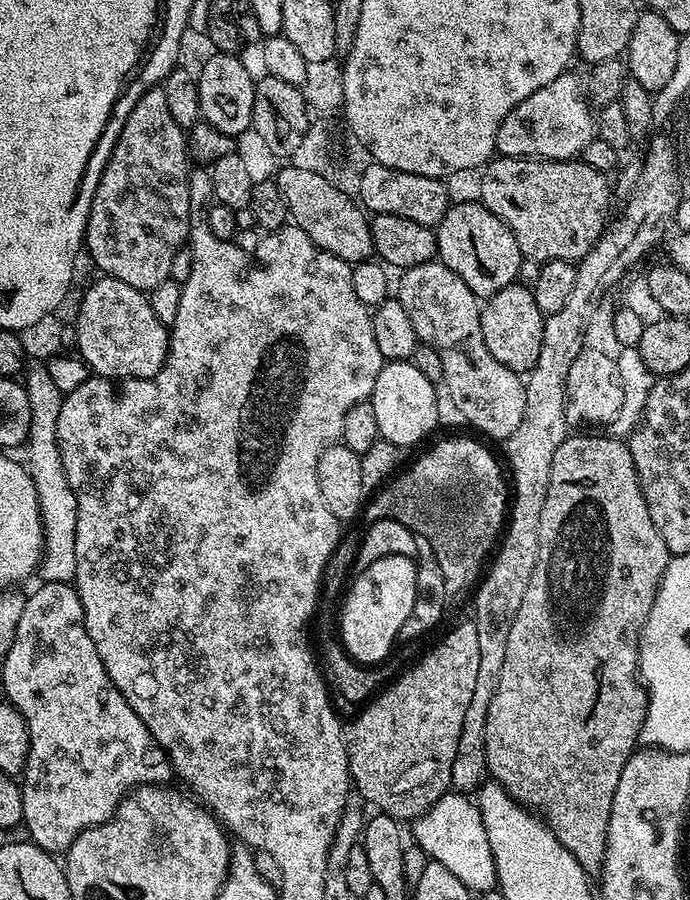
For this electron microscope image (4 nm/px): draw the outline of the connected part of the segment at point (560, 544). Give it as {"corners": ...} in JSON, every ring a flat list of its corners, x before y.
{"corners":[[570,434,564,439,562,446,558,446,558,450,554,450,550,486,546,494,546,506,542,506,542,518,538,526,538,556,534,562,534,574,530,574,530,582,526,586,526,594,522,594,522,602,514,614,514,622,508,631,506,656,502,662,502,674,498,674,498,686,494,690,494,698,490,698,490,710,486,710,486,730,484,731,484,749,486,750,486,762,488,763,488,776,495,783,503,786,517,804,531,810,541,820,545,821,548,829,556,836,556,840,562,842,566,846,566,850,570,850,570,854,574,854,574,858,578,858,578,862,584,867,585,873,592,878,599,877,600,873,604,871,606,834,608,833,608,823,610,822,610,806,614,806,614,790,618,790,618,778,622,778,622,770,626,766,626,762,632,757,633,752,637,751,640,731,648,713,648,693,638,675,640,630,643,628,644,623,648,621,648,615,654,606,654,598,658,594,664,571,670,559,666,542,662,542,662,534,658,534,654,521,650,518,650,510,646,506,646,498,642,494,642,486,638,482,638,474,634,470,634,458,630,456,628,445,623,439,617,438,615,435,612,436,576,436,576,434]]}

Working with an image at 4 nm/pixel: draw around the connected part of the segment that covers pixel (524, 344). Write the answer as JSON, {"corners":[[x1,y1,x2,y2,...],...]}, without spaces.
{"corners":[[517,282,498,290,498,294,487,297,480,309,480,325,482,338,486,338,486,350,502,362,502,366,510,366,510,370,527,374,538,362,538,350,542,350,542,330,544,329,544,313,538,310,534,302,532,289]]}

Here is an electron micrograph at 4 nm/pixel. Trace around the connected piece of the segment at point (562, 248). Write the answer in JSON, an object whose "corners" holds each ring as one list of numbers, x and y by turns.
{"corners":[[500,156,489,160,480,174,479,203,502,218,514,234,514,242,518,242,521,257,541,262,579,262,604,233,609,177,585,164,583,159,537,160]]}

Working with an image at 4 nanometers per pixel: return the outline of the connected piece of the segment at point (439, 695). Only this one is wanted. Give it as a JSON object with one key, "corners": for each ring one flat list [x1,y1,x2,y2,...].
{"corners":[[471,619,464,620,461,624,456,624,413,668,408,668,400,677,393,679,383,690,376,693,371,700,367,701,359,709,360,717,344,728,344,745,348,751,348,775,351,783,369,800,372,804,377,804,379,811,386,816,392,816,398,822,412,822,424,812,430,810,432,806,445,793,452,788,452,767,454,766,454,754,458,754,458,738,462,734,462,722,466,722,466,710,470,706,470,698,474,694,474,686,478,682,478,630]]}

